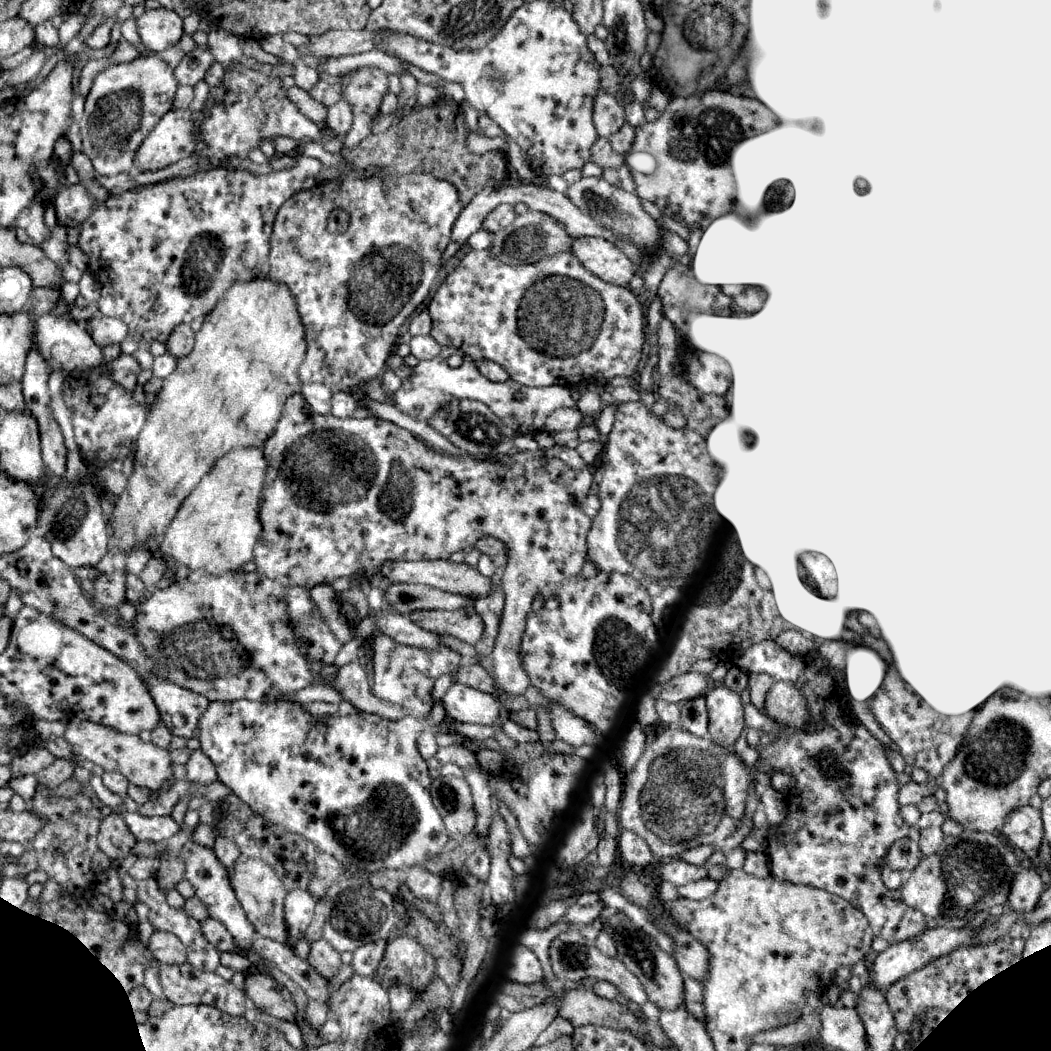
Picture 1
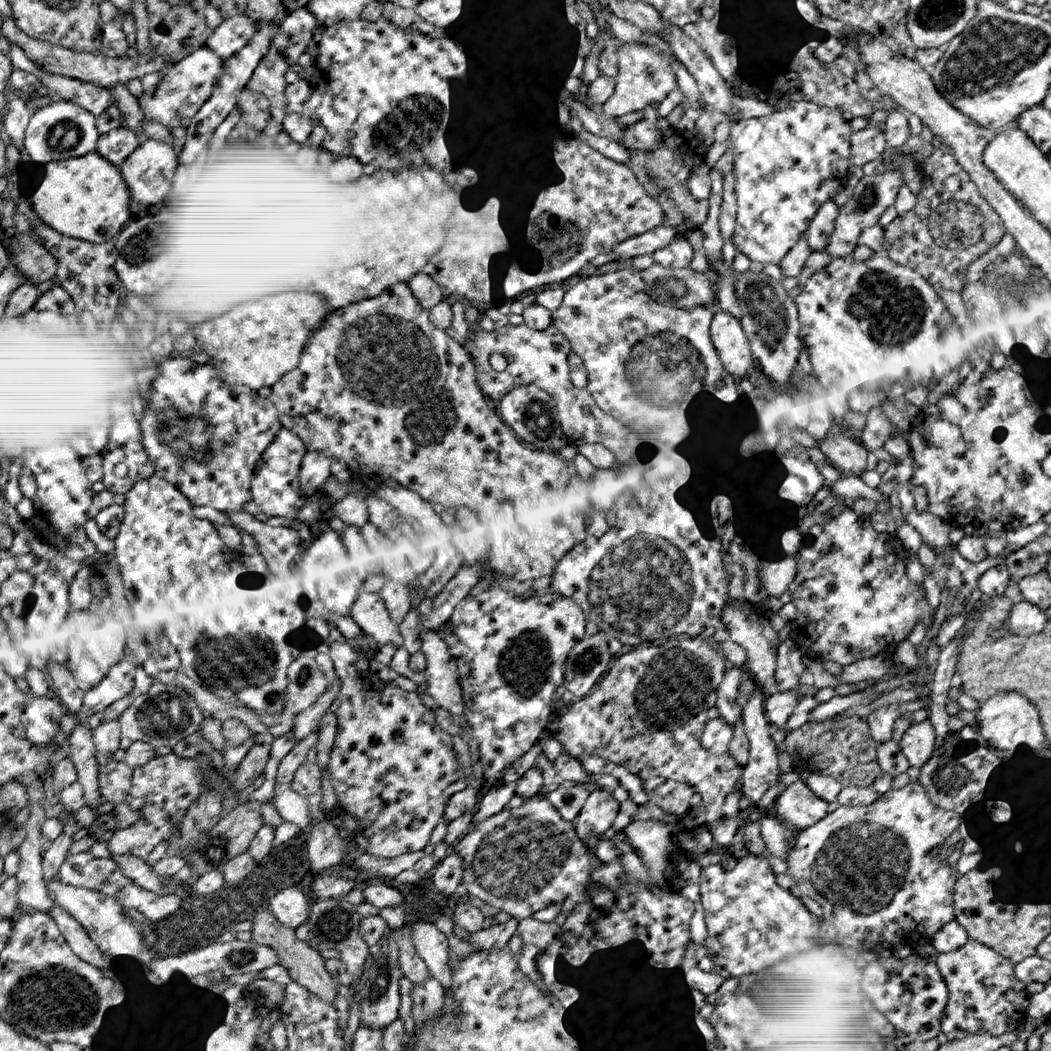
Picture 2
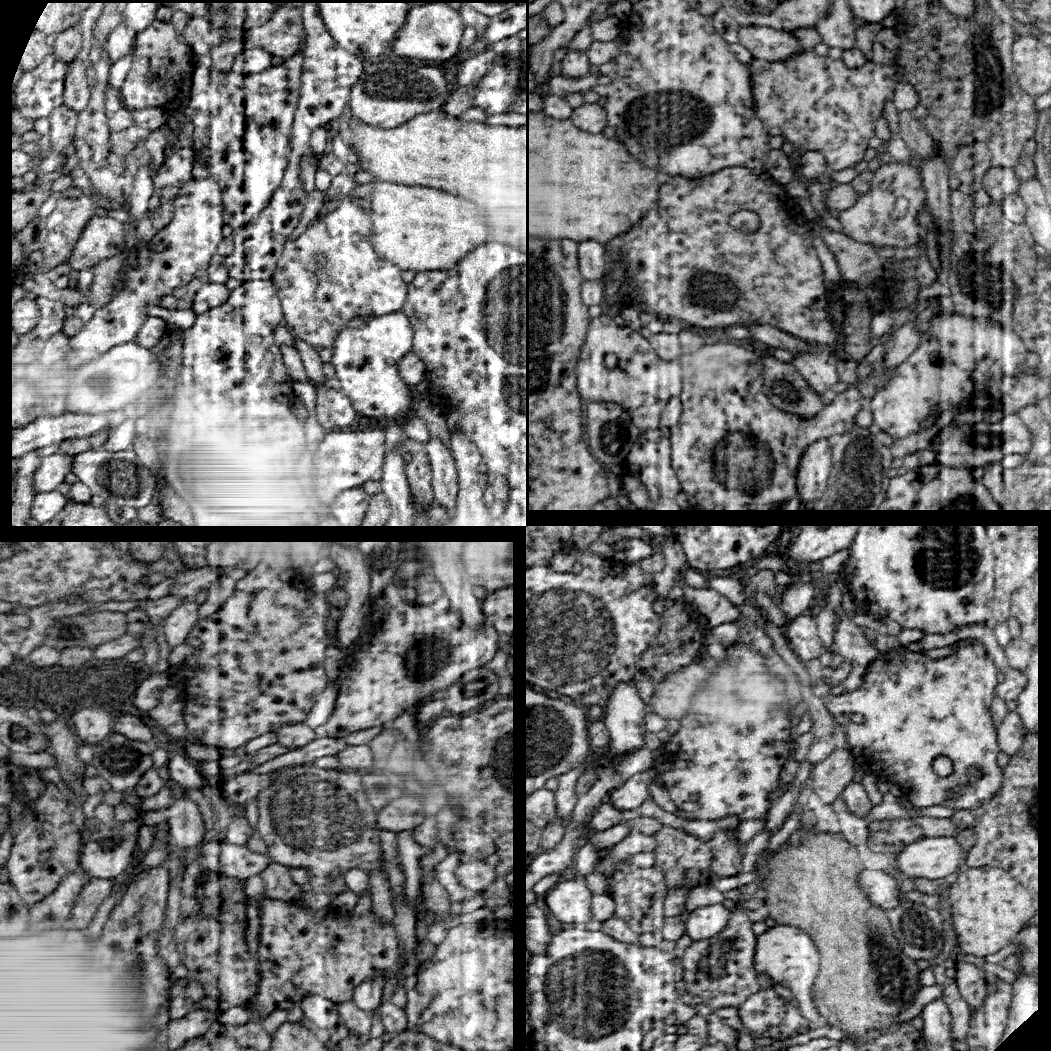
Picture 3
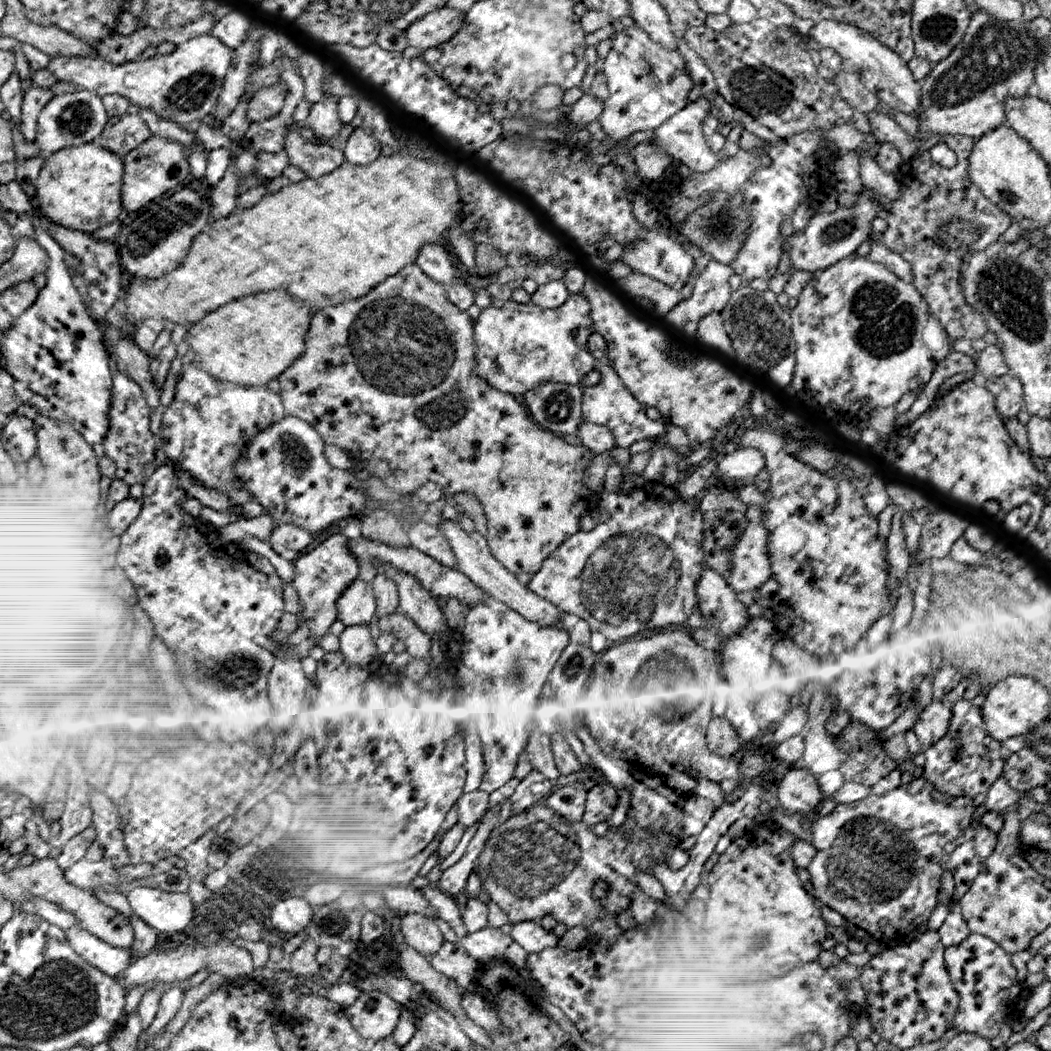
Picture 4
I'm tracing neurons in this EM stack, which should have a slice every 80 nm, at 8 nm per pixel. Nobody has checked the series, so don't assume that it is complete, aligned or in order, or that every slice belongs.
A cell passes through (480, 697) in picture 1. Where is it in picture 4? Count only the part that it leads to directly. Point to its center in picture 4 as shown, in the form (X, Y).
(356, 606)

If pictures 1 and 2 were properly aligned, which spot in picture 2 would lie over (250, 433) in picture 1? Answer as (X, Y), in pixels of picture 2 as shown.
(346, 284)

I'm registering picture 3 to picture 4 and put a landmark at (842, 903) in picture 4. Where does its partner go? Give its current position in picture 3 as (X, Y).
(546, 1013)

